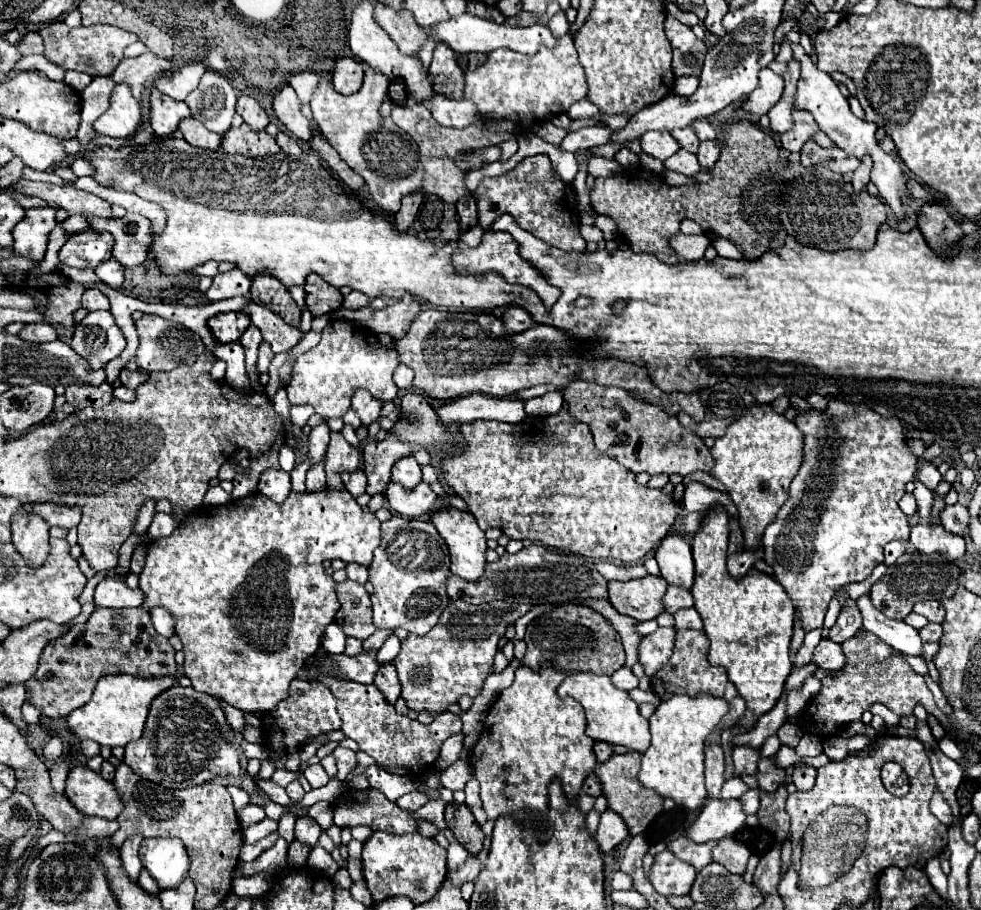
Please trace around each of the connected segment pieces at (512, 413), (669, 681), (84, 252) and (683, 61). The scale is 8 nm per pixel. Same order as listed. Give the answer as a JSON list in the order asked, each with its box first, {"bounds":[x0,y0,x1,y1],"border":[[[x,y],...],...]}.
[{"bounds":[436,394,526,430],"border":[[[470,394],[466,398],[452,400],[436,408],[436,414],[438,414],[438,420],[452,424],[452,430],[458,428],[458,424],[474,422],[476,418],[494,418],[500,422],[520,422],[526,416],[522,400],[492,398],[484,394]]]},{"bounds":[652,630,728,700],"border":[[[678,630],[674,654],[670,658],[670,664],[666,664],[654,678],[652,678],[652,690],[662,698],[668,700],[674,694],[688,694],[698,696],[700,692],[708,692],[712,696],[722,696],[724,688],[728,684],[726,670],[722,666],[712,666],[708,662],[708,636],[702,630]]]},{"bounds":[58,228,114,268],"border":[[[88,228],[80,234],[72,234],[62,246],[58,258],[66,266],[74,268],[96,268],[104,260],[112,258],[114,238],[110,232]]]},{"bounds":[664,16,708,76],"border":[[[672,16],[664,22],[666,38],[672,44],[672,70],[676,76],[700,76],[704,56],[708,52],[706,44],[694,36],[694,32]]]}]

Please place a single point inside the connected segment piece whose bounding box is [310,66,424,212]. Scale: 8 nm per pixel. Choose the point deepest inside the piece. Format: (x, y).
(386, 157)

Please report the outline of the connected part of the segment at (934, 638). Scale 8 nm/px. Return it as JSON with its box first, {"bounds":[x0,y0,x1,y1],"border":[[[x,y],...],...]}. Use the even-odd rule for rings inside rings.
{"bounds":[918,624,942,642],"border":[[[926,624],[924,628],[918,630],[924,642],[938,642],[942,638],[942,626],[940,624]]]}

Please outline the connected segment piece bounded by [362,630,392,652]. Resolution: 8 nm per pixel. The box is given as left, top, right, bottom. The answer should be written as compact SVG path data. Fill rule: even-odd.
M376 630L368 640L364 640L364 652L376 652L380 650L380 646L384 644L384 640L390 636L392 632L390 630Z

